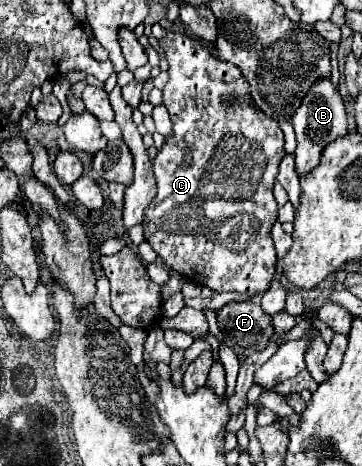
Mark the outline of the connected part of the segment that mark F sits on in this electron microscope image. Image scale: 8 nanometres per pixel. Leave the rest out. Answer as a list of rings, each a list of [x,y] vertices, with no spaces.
[[[254,300],[224,306],[218,312],[218,326],[224,334],[224,342],[244,358],[262,352],[274,334],[272,318]]]

